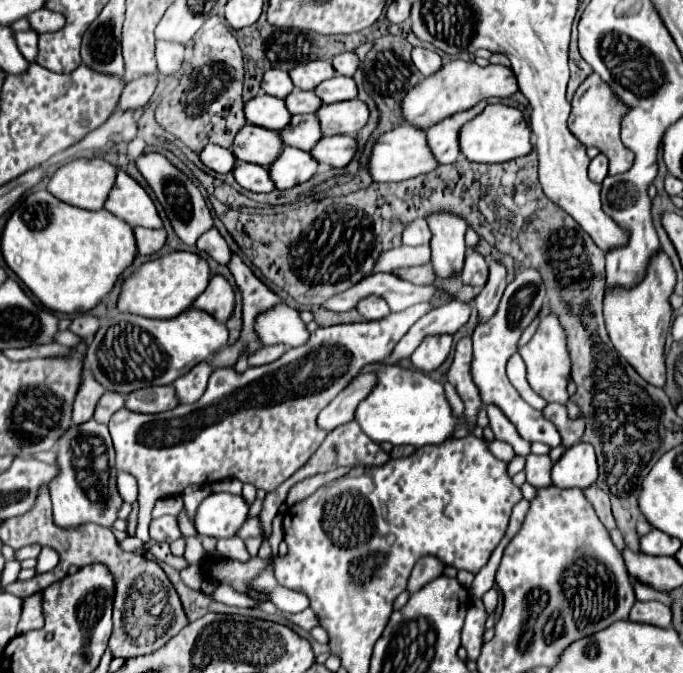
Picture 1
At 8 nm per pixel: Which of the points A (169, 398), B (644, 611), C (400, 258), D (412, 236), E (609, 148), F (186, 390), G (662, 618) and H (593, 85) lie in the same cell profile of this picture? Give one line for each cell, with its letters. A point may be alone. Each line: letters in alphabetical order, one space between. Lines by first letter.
A
B G
C
D
E H
F

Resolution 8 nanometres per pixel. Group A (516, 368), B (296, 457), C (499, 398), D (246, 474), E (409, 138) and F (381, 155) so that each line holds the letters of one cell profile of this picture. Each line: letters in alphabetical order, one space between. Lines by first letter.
A
B D
C
E F

